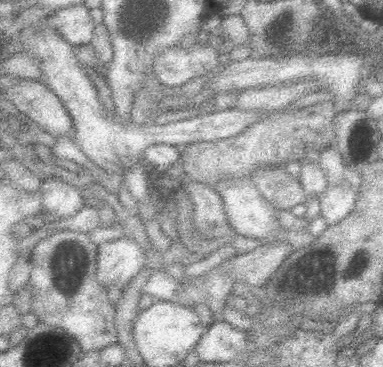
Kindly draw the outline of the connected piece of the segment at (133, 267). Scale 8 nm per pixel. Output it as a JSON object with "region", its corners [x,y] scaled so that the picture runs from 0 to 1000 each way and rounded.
{"region":[[[316,649],[300,659],[274,659],[258,670],[253,692],[253,763],[264,779],[332,779],[373,730],[379,687],[363,659],[342,649]]]}

